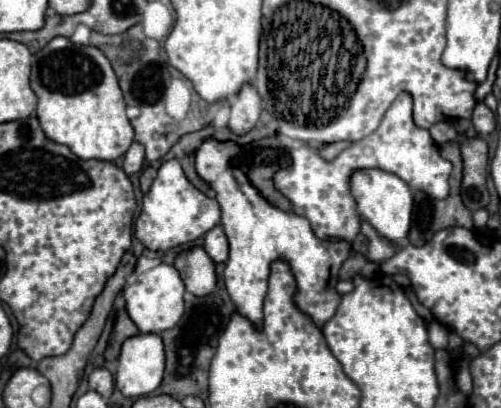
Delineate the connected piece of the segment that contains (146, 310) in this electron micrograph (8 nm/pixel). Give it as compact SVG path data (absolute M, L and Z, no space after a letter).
M160 263L150 271L138 273L122 291L126 299L126 311L136 323L140 333L160 333L172 329L184 313L184 283L174 265Z

